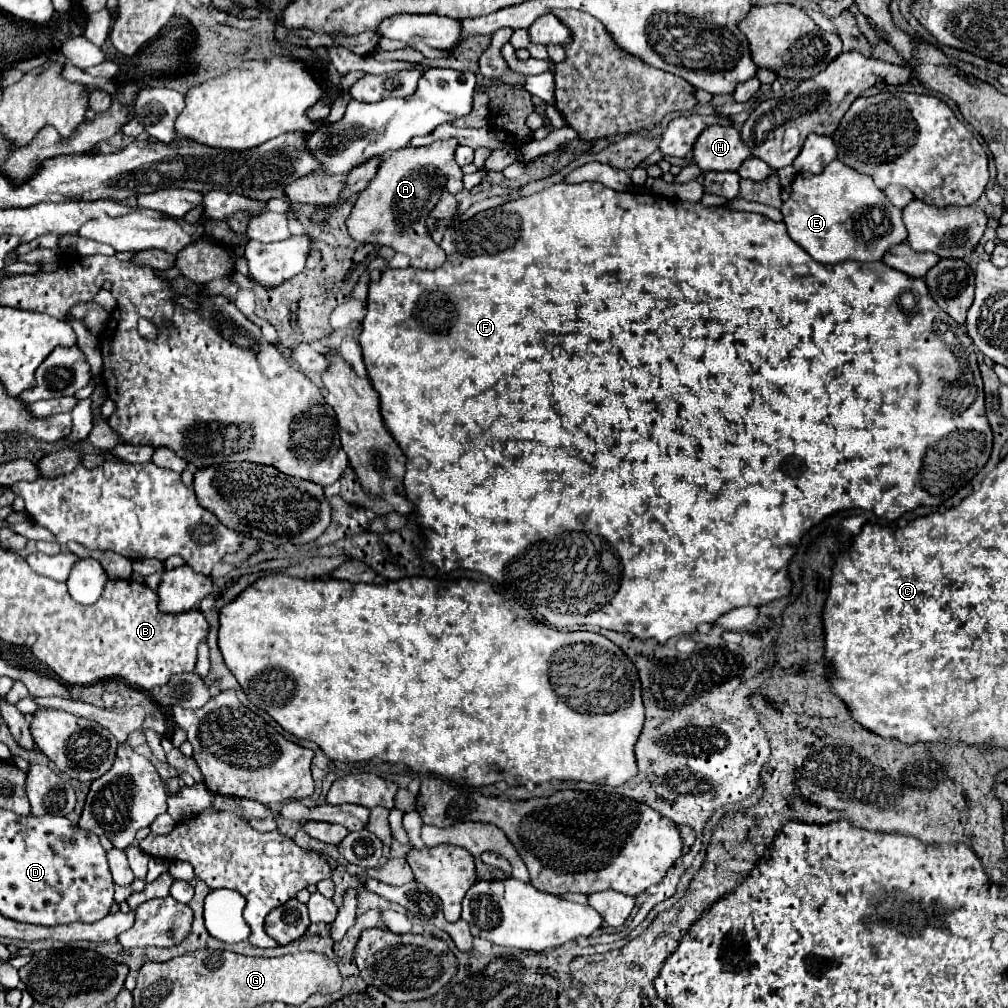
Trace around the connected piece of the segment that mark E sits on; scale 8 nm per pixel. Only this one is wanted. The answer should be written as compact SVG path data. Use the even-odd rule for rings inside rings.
M833 160L821 174L801 172L791 184L791 196L781 206L783 222L791 240L795 240L813 260L821 264L837 264L843 260L877 262L885 250L907 242L907 230L901 210L877 190L873 178ZM879 212L879 224L875 220Z

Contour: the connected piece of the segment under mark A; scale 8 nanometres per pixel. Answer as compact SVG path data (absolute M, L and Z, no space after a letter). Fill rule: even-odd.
M449 138L449 140L439 140L433 142L431 146L425 148L411 148L407 146L405 150L397 150L397 154L389 154L383 158L377 176L369 182L369 186L359 192L359 198L347 218L347 230L349 236L353 236L353 240L363 242L363 244L379 244L379 246L389 246L395 252L403 252L411 258L411 266L415 268L423 268L423 270L435 270L439 266L443 266L445 262L445 252L441 250L441 246L437 246L431 240L431 234L427 230L427 218L433 210L433 206L439 202L441 192L451 192L451 194L459 194L463 190L463 172L455 162L455 148L457 148L457 140Z

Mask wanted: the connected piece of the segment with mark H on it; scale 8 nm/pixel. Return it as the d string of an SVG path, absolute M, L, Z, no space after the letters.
M713 124L701 132L693 146L693 160L703 170L735 172L747 160L749 148L741 142L741 132L735 126Z

